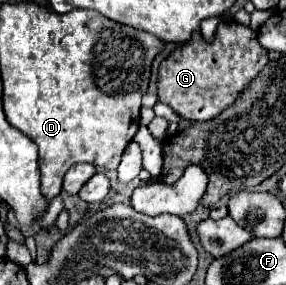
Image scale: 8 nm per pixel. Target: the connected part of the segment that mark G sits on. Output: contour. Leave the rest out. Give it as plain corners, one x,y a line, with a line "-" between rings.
222,21
214,43
194,33
190,43
172,51
158,71
158,101
170,105
188,121
206,121
230,107
246,83
254,79
268,63
266,49
258,43
256,33
236,21

